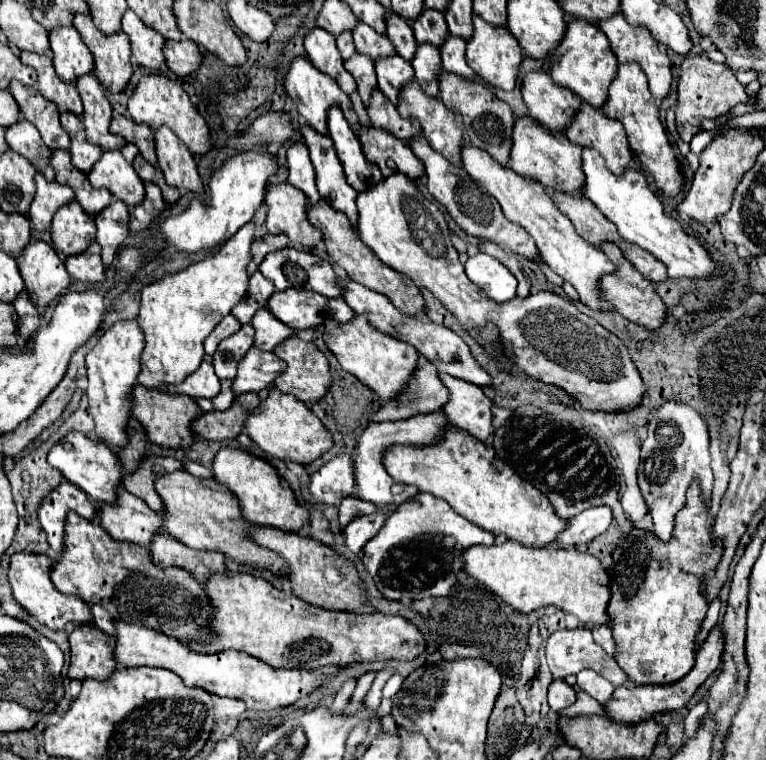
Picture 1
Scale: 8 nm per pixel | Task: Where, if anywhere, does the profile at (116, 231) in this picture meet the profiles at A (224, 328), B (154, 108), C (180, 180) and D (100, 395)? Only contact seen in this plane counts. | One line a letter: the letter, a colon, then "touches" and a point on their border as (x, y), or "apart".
A: apart
B: apart
C: apart
D: apart

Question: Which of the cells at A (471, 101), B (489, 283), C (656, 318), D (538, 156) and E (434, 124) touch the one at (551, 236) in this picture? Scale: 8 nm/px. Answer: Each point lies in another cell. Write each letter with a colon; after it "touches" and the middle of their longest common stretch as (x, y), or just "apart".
A: touches (485, 151)
B: apart
C: touches (604, 274)
D: touches (529, 176)
E: touches (460, 150)

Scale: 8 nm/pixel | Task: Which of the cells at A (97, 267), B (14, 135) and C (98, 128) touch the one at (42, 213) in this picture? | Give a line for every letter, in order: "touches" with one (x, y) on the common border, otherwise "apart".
A: apart
B: touches (45, 176)
C: apart

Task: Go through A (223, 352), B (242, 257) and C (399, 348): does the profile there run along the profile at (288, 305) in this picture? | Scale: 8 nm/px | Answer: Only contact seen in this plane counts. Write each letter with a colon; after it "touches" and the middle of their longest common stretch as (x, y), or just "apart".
A: apart
B: apart
C: touches (337, 320)

